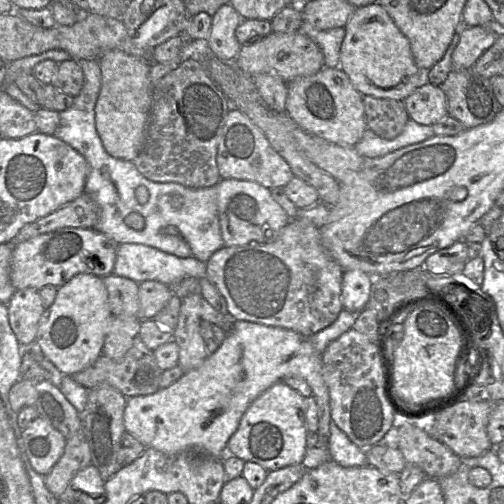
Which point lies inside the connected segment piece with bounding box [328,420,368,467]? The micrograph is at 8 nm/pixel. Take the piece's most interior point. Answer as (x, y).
(342, 450)

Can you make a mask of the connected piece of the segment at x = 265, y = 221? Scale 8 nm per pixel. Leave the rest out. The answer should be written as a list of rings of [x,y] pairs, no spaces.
[[[221,179],[218,186],[218,215],[224,246],[244,246],[250,242],[273,242],[290,222],[283,208],[272,198],[270,189],[251,181]]]

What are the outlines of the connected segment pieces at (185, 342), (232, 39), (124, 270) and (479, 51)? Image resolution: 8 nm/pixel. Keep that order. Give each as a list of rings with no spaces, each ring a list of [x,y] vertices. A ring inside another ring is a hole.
[[[200,292],[181,299],[172,340],[179,347],[178,366],[184,372],[198,367],[209,355],[200,334],[201,321],[208,321],[229,333],[235,319],[230,314],[215,310]]]
[[[231,4],[222,5],[212,16],[207,38],[211,54],[224,62],[233,62],[242,45],[235,36],[235,30],[243,18]]]
[[[119,244],[112,274],[131,279],[137,283],[155,280],[172,287],[188,277],[199,280],[206,277],[206,263],[194,257],[179,258],[146,245]]]
[[[494,22],[490,25],[466,27],[460,34],[460,40],[452,53],[452,70],[471,68],[478,58],[489,49],[497,38]]]

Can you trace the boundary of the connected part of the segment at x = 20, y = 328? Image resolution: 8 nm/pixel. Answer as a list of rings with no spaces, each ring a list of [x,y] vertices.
[[[18,289],[7,303],[10,327],[23,348],[36,344],[36,335],[44,313],[39,291]]]

